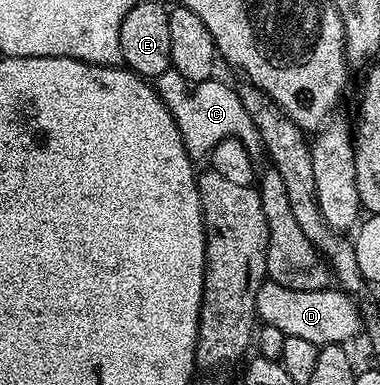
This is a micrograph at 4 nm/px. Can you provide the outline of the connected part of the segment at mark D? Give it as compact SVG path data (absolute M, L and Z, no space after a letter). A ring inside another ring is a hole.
M267 279L259 287L255 307L261 325L279 327L285 337L307 339L307 343L315 343L319 347L349 343L352 337L360 338L363 333L358 302L337 287L295 291Z

